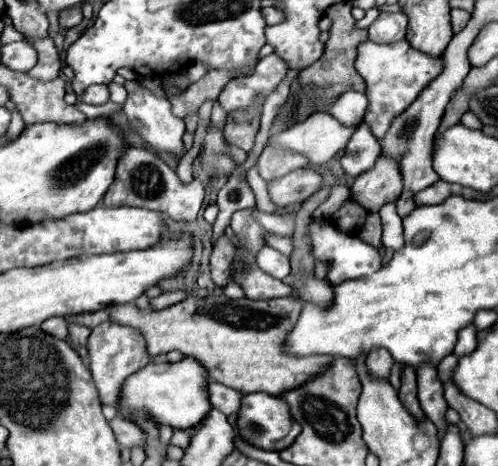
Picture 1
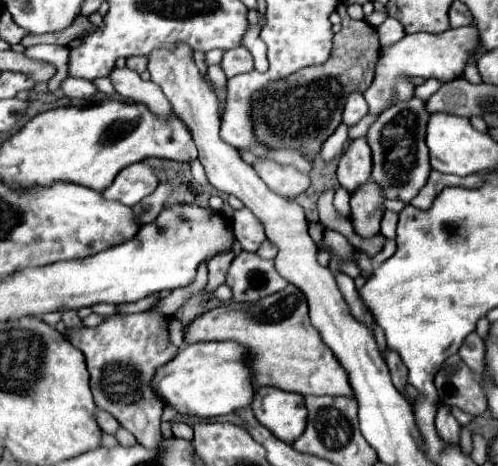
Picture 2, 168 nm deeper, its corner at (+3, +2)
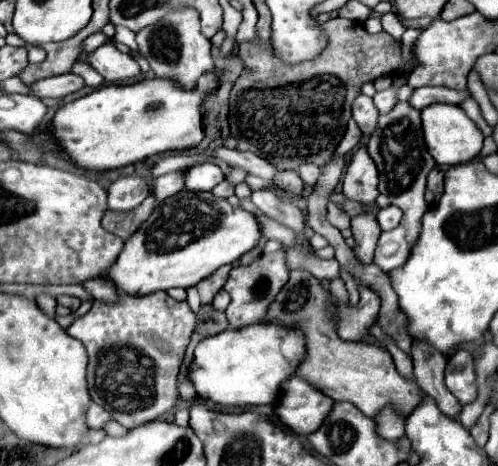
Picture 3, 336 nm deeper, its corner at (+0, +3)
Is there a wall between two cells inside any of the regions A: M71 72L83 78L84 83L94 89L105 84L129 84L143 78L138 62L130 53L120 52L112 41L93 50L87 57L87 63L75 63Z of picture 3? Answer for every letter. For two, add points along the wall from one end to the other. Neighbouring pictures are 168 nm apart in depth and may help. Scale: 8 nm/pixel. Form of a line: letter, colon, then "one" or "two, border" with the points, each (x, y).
A: two, border (87, 63), (98, 73), (106, 83)

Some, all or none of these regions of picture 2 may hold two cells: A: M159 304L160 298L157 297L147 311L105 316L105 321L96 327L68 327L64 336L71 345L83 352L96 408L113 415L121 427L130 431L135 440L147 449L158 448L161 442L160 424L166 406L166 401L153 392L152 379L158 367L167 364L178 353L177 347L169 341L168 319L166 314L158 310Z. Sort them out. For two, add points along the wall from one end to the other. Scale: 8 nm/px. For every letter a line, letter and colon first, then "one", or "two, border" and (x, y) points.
A: one

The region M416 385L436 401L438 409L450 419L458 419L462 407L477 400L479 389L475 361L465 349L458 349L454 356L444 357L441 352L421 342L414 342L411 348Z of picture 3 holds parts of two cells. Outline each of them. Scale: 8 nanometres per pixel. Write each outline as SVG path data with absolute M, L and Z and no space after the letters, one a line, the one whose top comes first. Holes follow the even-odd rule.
M414 342L411 348L416 385L436 401L438 409L450 419L458 419L462 405L452 392L448 391L444 382L447 357L431 346L421 342Z
M458 349L454 356L447 357L444 371L445 387L462 406L477 400L479 389L475 361L465 349Z

